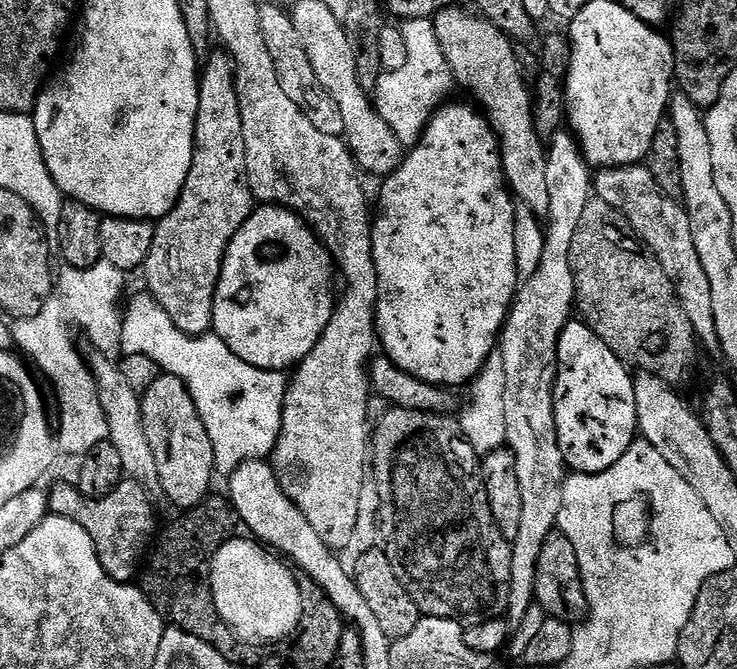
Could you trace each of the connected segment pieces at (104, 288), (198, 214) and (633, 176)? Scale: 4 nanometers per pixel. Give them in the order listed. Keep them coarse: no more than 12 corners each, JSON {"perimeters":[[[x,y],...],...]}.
{"perimeters":[[[104,259],[64,266],[14,344],[52,379],[60,440],[80,458],[108,440],[81,324],[119,353],[128,278]],[[227,51],[203,61],[190,174],[156,224],[147,291],[212,327],[224,255],[251,218]],[[647,166],[606,168],[614,206],[666,272],[696,339],[720,352],[688,210]]]}

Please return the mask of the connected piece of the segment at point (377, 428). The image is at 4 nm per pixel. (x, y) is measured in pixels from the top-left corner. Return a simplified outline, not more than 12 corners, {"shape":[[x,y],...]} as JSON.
{"shape":[[395,406],[370,472],[424,616],[508,611],[512,546],[459,419]]}

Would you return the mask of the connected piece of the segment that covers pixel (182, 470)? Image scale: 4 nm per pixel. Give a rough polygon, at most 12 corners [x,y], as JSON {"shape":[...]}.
{"shape":[[182,381],[143,389],[142,426],[160,492],[199,508],[214,446]]}

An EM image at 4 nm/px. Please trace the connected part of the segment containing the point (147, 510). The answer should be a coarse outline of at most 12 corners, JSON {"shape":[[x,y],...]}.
{"shape":[[127,478],[110,494],[75,483],[48,492],[53,516],[78,522],[102,570],[137,579],[158,532],[152,500]]}

